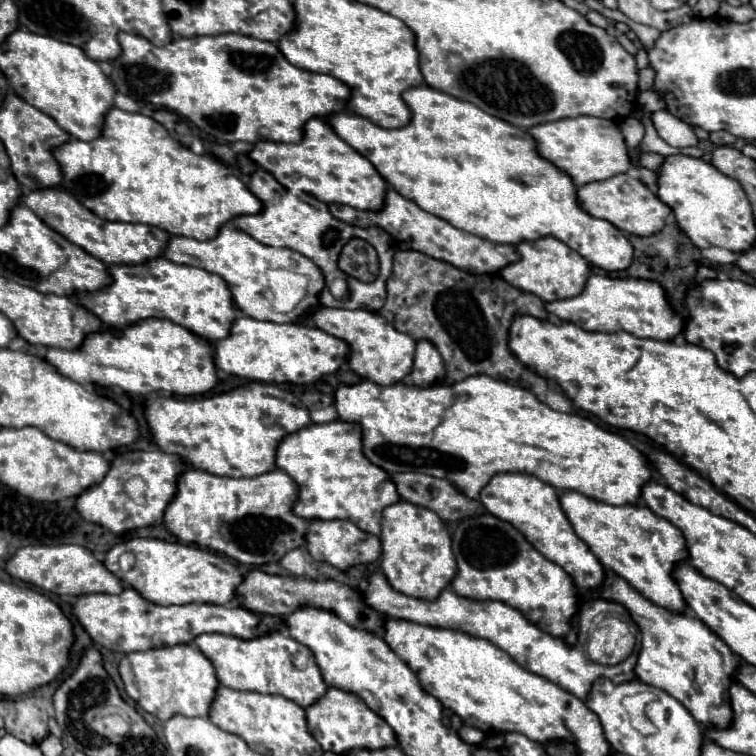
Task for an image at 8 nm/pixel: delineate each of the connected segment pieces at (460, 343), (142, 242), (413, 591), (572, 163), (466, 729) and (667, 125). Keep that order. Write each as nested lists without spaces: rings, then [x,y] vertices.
[[[397,251],[395,253],[395,263],[393,263],[393,273],[387,279],[387,301],[383,309],[379,311],[383,319],[387,319],[395,329],[401,333],[413,337],[415,341],[431,341],[437,351],[443,357],[445,363],[445,373],[447,379],[445,383],[455,383],[463,381],[471,375],[489,375],[495,379],[511,381],[515,385],[521,385],[523,389],[529,389],[539,397],[539,401],[545,401],[547,393],[547,381],[527,369],[509,349],[509,327],[515,315],[531,315],[537,319],[549,319],[549,313],[543,307],[543,301],[537,295],[523,293],[515,289],[513,285],[505,283],[499,275],[471,275],[461,269],[455,269],[453,265],[445,261],[437,261],[433,257],[427,257],[419,251]]]
[[[59,187],[49,189],[35,189],[29,193],[23,193],[19,197],[23,205],[27,205],[45,225],[49,225],[53,231],[61,233],[65,239],[75,243],[77,247],[85,249],[89,255],[97,257],[105,265],[137,265],[145,263],[157,255],[167,245],[169,235],[157,227],[151,225],[139,225],[139,223],[113,223],[99,219],[95,213],[85,209],[79,201],[75,201],[69,193],[65,193]]]
[[[397,501],[383,509],[381,529],[381,569],[391,587],[409,597],[435,599],[451,583],[451,577],[455,575],[451,537],[439,515],[421,505]]]
[[[583,115],[575,119],[559,119],[553,123],[535,125],[535,129],[529,129],[529,133],[537,141],[537,153],[553,163],[561,173],[569,175],[577,187],[625,173],[631,165],[625,139],[621,135],[619,123],[615,121]]]
[[[464,725],[459,731],[459,737],[468,744],[478,745],[485,739],[485,734],[479,729]]]
[[[667,111],[651,113],[651,121],[653,121],[653,127],[657,129],[659,137],[665,143],[669,143],[671,147],[681,149],[681,147],[693,147],[693,145],[699,143],[693,129],[687,123],[673,117],[671,113],[667,113]]]

